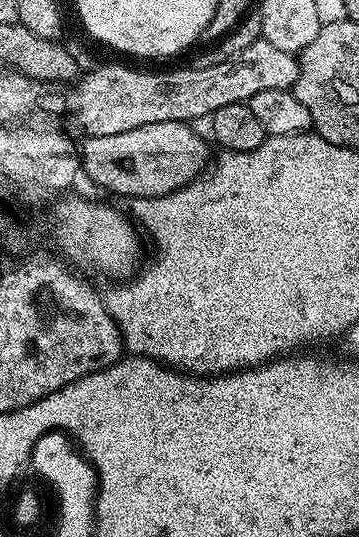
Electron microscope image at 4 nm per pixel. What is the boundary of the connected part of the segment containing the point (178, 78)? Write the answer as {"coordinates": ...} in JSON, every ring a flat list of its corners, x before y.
{"coordinates":[[261,37,256,40,256,44,248,44,244,56,224,64,212,64,212,68,196,68,192,64,186,64,183,70,133,70,130,66,102,66,99,70,90,70,85,74,86,71,73,88,63,89,66,91,62,94,62,102,68,113,78,113,82,117,82,126,87,130,85,133,95,138,112,136,116,132,132,132,132,128,140,128,144,124,194,124,197,118,209,119,217,110,224,108,224,104,249,103,256,92,268,92,268,88,290,90,298,79,298,59,288,52,280,52,280,48,268,44,268,40]]}

